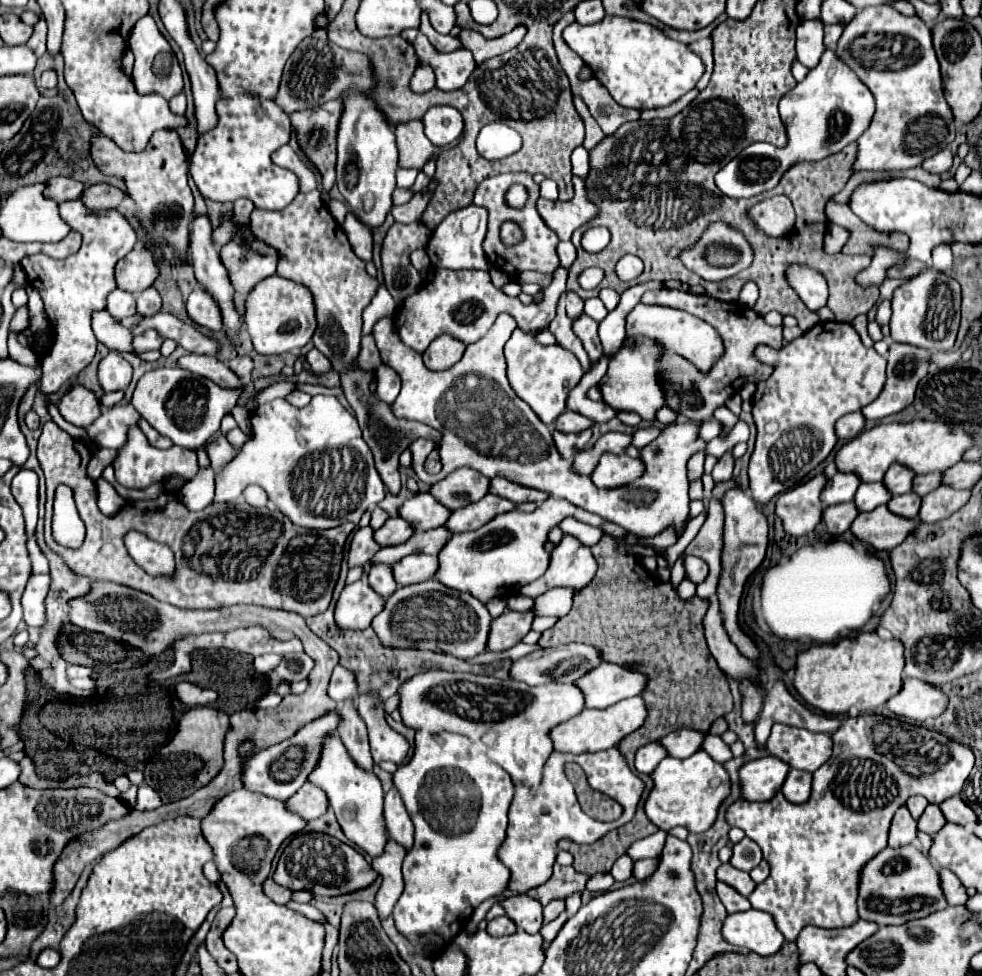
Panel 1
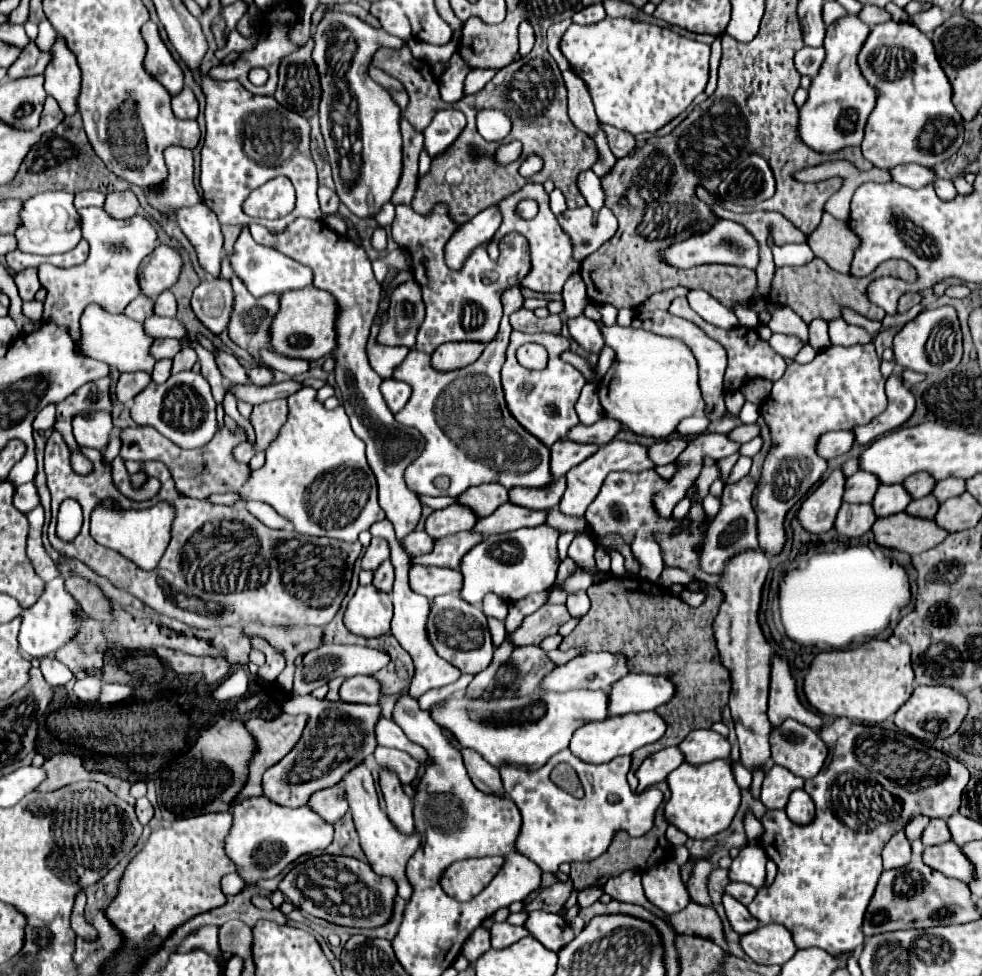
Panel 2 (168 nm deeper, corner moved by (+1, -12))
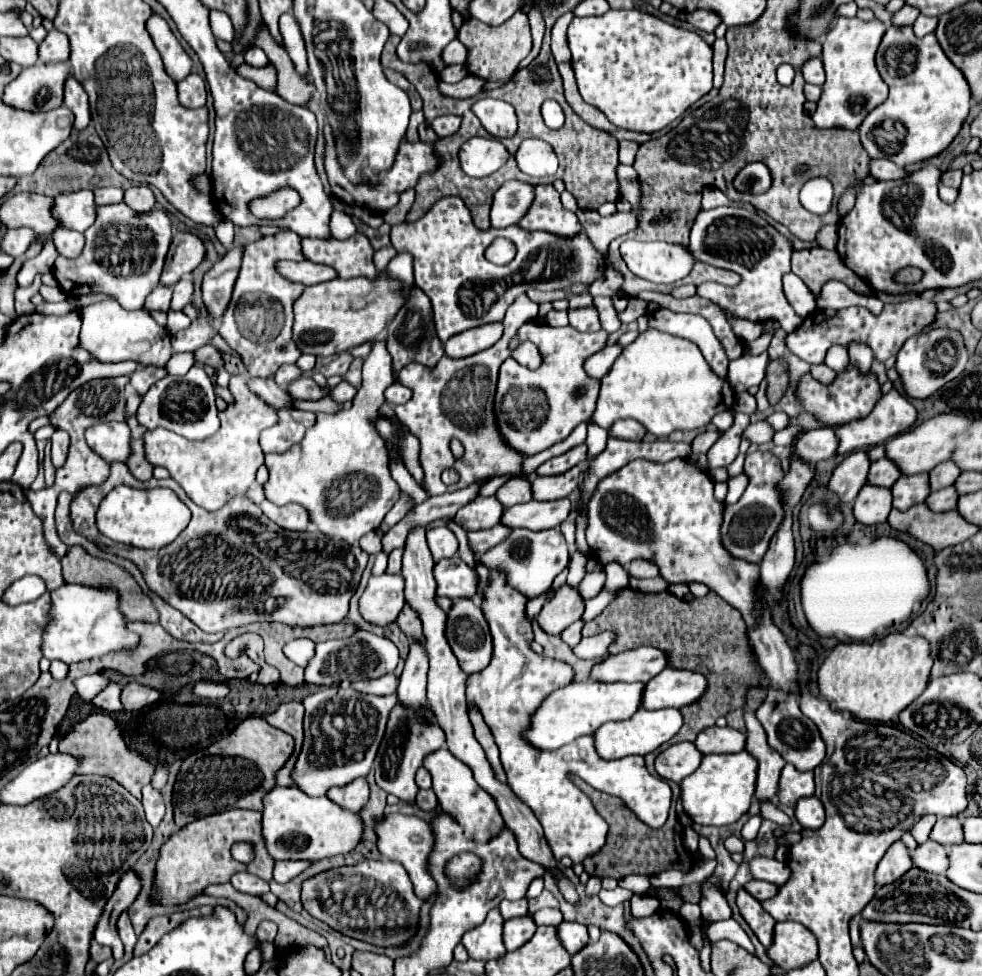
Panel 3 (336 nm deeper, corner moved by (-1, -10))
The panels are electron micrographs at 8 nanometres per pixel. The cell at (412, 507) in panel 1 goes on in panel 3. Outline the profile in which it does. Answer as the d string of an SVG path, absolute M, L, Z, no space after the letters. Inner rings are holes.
M495 496L489 498L475 498L467 506L459 508L455 514L455 524L459 524L463 530L483 530L493 528L499 524L499 514L503 514L503 506L497 502Z

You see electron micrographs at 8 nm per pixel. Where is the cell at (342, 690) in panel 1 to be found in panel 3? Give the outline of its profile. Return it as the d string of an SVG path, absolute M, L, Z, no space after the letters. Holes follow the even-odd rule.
M385 674L385 676L375 678L375 680L353 680L351 686L363 694L387 696L387 694L393 694L397 690L397 678L395 678L395 674Z

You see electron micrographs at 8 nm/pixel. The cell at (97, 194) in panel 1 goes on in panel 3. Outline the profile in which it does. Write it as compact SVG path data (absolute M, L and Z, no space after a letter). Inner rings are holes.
M129 186L129 188L125 188L123 202L131 210L143 214L143 212L149 212L153 208L155 198L153 198L153 192L147 186Z

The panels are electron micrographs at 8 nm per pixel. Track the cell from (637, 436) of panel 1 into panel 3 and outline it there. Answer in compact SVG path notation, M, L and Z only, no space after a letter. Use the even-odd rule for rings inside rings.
M705 430L705 432L697 434L697 436L693 438L693 442L691 442L693 452L695 452L695 454L707 452L707 450L713 446L713 442L719 438L719 434L721 434L719 430Z

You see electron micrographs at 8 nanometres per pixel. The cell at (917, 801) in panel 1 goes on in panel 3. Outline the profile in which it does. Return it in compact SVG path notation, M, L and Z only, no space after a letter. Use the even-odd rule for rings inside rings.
M923 816L923 818L911 828L911 834L913 834L913 838L915 838L919 844L923 844L923 842L929 838L929 832L931 832L935 820L937 820L935 816Z

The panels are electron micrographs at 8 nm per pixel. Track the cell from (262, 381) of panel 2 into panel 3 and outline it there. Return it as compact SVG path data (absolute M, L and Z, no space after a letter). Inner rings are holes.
M283 364L275 374L273 374L273 380L277 386L283 386L287 388L289 382L293 382L295 378L301 376L301 370L295 366L295 364Z

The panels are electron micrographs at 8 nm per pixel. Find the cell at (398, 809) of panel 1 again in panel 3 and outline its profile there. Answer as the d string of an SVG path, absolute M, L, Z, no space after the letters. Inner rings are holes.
M397 704L395 710L391 712L391 718L387 722L387 732L383 736L383 742L379 746L373 764L377 786L389 794L395 794L405 804L415 800L415 794L419 790L415 784L415 770L421 766L425 754L441 748L443 744L445 744L443 732L439 730L439 726L435 726L435 722L431 722L431 726L419 726L419 722L415 722L415 718L411 718L411 714L407 714L407 710L403 710Z

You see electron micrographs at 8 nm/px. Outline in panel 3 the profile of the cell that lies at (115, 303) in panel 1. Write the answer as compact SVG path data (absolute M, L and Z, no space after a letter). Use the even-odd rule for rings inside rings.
M157 286L147 298L145 298L145 310L169 310L169 300L171 300L171 288L167 286Z

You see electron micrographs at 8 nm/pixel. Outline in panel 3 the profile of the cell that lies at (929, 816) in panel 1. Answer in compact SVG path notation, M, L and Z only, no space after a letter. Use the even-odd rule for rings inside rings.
M951 816L951 818L939 818L931 830L931 840L949 846L949 844L961 844L963 842L963 828L961 820Z

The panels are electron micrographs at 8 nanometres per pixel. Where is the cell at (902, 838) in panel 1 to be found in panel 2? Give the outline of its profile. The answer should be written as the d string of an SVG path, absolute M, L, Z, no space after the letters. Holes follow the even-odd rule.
M897 832L883 848L883 868L903 868L911 862L911 844L905 838L905 832Z

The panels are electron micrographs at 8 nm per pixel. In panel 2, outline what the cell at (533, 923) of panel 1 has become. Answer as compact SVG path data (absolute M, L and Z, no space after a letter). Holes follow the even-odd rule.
M529 912L527 920L527 930L549 950L559 952L561 946L569 944L569 940L575 938L573 926L559 914L549 914L549 912Z

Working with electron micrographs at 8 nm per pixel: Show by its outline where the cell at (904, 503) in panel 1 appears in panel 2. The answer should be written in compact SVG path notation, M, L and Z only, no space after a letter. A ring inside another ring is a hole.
M929 494L919 500L913 500L905 512L911 516L919 516L919 518L933 518L937 514L937 508L939 508L937 498L933 494Z

